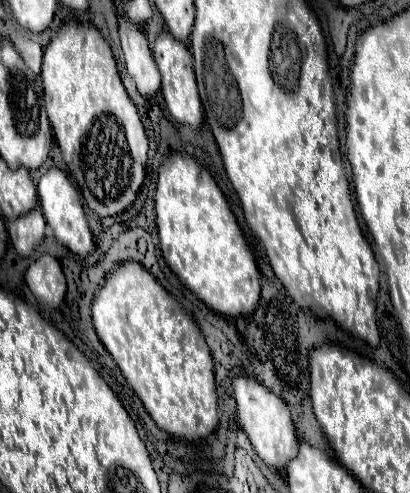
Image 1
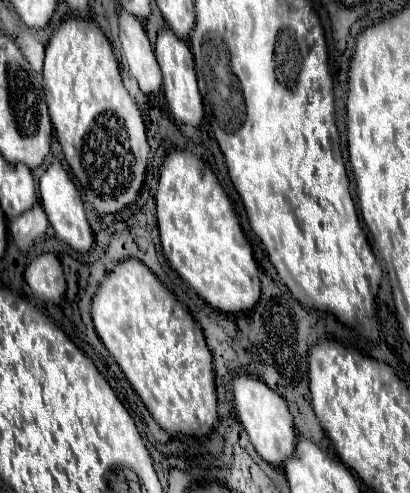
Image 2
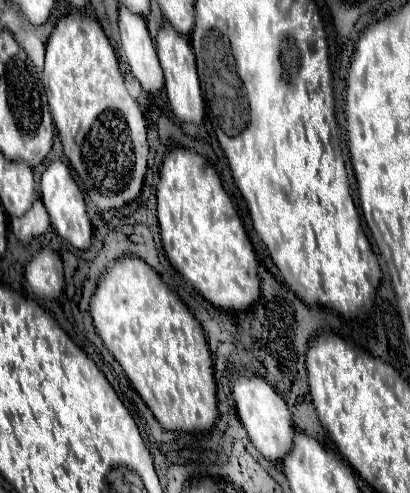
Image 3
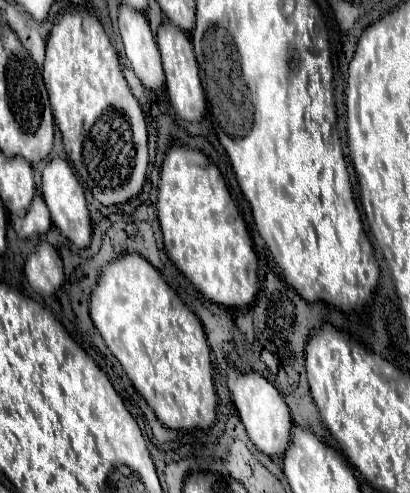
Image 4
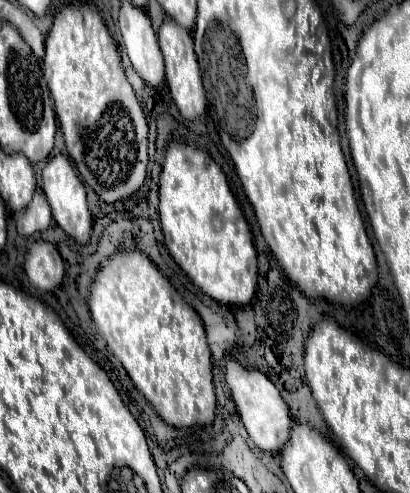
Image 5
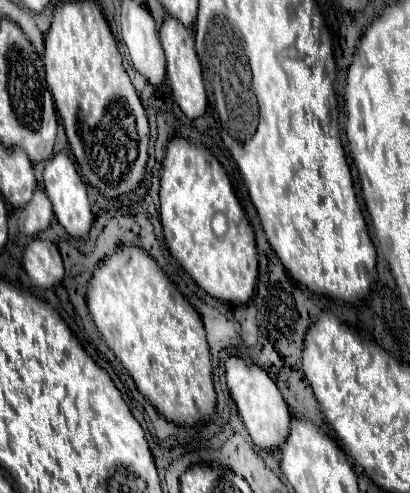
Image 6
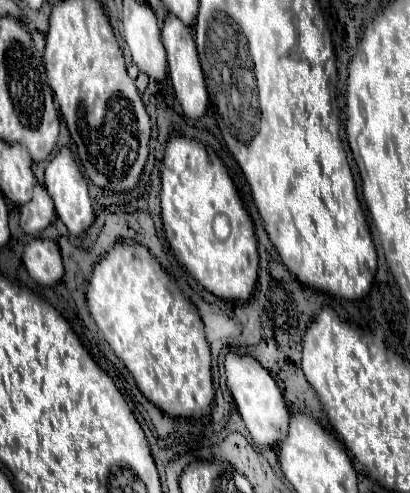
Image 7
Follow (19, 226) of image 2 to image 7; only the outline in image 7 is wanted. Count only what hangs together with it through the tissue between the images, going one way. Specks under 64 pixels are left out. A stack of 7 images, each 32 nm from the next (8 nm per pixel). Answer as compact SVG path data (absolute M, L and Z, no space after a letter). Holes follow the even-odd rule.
M36 184L32 200L20 208L20 228L26 234L36 234L36 232L42 232L44 228L48 228L52 218L54 218L52 198L48 196L44 186Z

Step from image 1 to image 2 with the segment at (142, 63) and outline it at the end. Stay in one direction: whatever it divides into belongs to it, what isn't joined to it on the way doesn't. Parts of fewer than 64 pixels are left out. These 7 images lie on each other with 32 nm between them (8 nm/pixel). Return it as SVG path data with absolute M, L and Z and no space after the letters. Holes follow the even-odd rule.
M120 12L120 42L128 62L130 74L136 78L144 94L154 94L160 90L162 76L152 52L152 44L146 36L144 24L132 20L126 12Z

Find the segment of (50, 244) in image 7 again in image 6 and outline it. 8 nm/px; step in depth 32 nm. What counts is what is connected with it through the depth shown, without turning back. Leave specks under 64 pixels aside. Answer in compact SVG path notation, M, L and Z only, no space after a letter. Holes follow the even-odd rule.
M34 240L24 252L24 270L34 286L48 290L62 282L64 266L62 256L54 242Z

